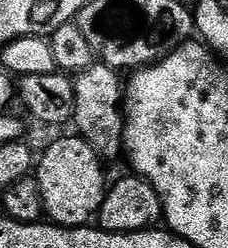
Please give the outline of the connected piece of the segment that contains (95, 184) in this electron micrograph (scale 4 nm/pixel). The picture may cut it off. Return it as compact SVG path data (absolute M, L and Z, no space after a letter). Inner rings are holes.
M70 133L66 139L57 139L45 152L40 152L35 163L35 177L43 193L45 214L59 227L84 227L100 211L107 182L105 167L97 150L86 139Z

